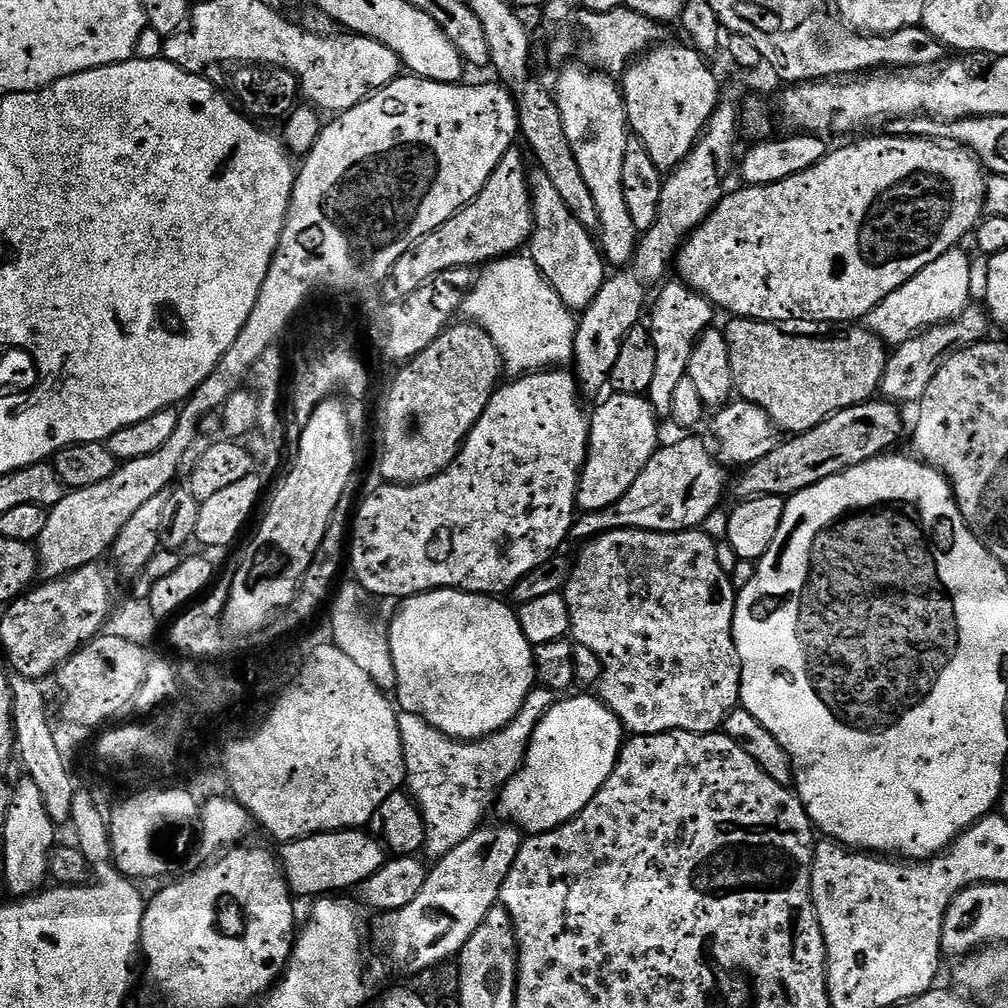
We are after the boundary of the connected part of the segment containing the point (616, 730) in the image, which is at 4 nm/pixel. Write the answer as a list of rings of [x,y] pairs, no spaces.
[[[599,695],[571,696],[557,699],[540,719],[530,740],[524,765],[502,785],[494,804],[495,811],[500,811],[501,821],[519,828],[528,836],[561,828],[573,820],[592,801],[594,794],[602,790],[606,778],[610,778],[614,766],[620,761],[620,750],[626,743],[626,733],[619,718],[607,708]]]

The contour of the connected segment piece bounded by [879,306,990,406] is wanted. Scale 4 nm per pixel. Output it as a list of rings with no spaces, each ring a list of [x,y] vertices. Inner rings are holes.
[[[969,306],[960,319],[938,324],[935,328],[930,328],[927,332],[922,332],[907,340],[905,344],[899,345],[888,357],[888,365],[880,383],[879,395],[883,399],[891,400],[897,406],[915,405],[921,400],[926,394],[926,386],[934,382],[938,370],[946,366],[948,359],[970,346],[983,344],[989,339],[990,316],[983,307],[980,308]]]

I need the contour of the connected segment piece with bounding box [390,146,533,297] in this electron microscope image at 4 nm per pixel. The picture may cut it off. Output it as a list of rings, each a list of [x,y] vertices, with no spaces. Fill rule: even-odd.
[[[513,146],[498,162],[494,174],[482,190],[462,210],[423,236],[413,248],[406,250],[392,267],[391,283],[396,283],[401,297],[414,294],[423,284],[436,276],[450,274],[456,268],[475,269],[493,260],[519,253],[532,239],[532,193],[528,186],[529,165],[524,165],[525,153]],[[524,155],[524,156],[523,156]]]

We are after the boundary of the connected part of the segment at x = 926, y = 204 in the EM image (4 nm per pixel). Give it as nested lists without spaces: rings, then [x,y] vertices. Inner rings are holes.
[[[881,134],[881,136],[872,136],[869,140],[860,140],[857,144],[848,144],[845,148],[833,147],[829,151],[826,158],[822,158],[822,162],[818,162],[814,166],[810,166],[810,170],[802,170],[802,174],[794,174],[790,178],[786,178],[782,182],[774,182],[766,186],[740,186],[737,192],[729,191],[720,201],[718,206],[701,224],[692,232],[688,233],[686,239],[679,245],[678,251],[674,256],[674,268],[680,271],[679,279],[688,287],[693,288],[695,292],[701,292],[707,300],[710,301],[717,309],[725,308],[726,311],[732,312],[733,317],[743,318],[745,320],[767,320],[769,322],[788,322],[784,320],[805,320],[808,326],[828,326],[824,324],[840,324],[836,326],[844,326],[849,322],[860,322],[868,317],[870,310],[874,310],[874,306],[878,306],[890,294],[894,294],[894,290],[898,290],[898,286],[902,286],[906,282],[910,282],[910,278],[914,278],[914,274],[918,274],[918,270],[922,270],[926,266],[930,266],[930,262],[934,262],[934,258],[942,258],[942,254],[946,254],[946,250],[957,247],[961,243],[960,239],[964,235],[971,233],[976,225],[982,219],[984,212],[984,185],[986,183],[986,172],[979,160],[972,155],[966,148],[959,146],[949,146],[947,143],[939,140],[920,140],[916,136],[889,136]]]

